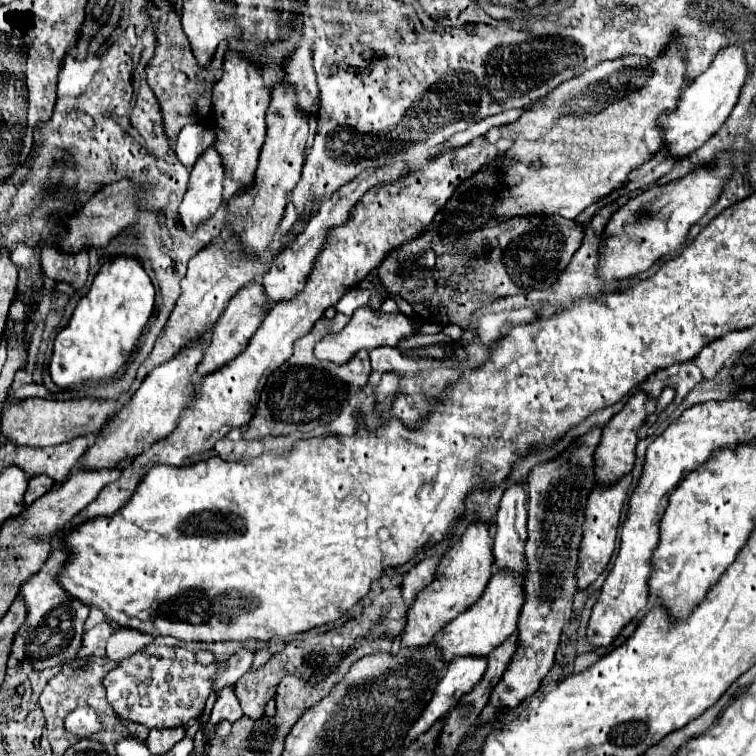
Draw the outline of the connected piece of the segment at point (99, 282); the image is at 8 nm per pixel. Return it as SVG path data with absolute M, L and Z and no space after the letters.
M120 255L118 259L104 263L98 275L94 277L90 291L80 299L78 307L74 309L70 323L56 335L54 353L50 359L52 381L58 387L70 387L70 385L80 385L84 379L112 377L126 363L126 353L132 353L142 329L146 327L152 315L152 309L154 309L154 285L138 257Z

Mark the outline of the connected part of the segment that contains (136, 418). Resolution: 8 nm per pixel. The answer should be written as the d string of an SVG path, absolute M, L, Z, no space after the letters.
M204 339L186 347L176 359L162 363L156 367L134 393L134 397L118 411L114 421L108 423L104 431L96 435L94 445L90 445L82 457L80 467L122 467L130 463L136 455L144 453L144 449L160 439L164 439L170 431L174 431L180 411L188 401L194 399L194 385L190 381L196 365L204 355Z

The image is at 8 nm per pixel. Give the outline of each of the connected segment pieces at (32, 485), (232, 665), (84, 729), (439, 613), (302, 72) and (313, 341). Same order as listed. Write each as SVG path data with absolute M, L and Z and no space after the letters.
M36 475L36 477L32 477L30 481L28 481L28 491L24 493L24 497L26 497L26 505L30 505L32 501L36 501L38 497L42 497L50 487L54 485L54 481L50 479L50 477L46 477L46 475Z
M240 649L236 655L232 655L226 663L226 667L220 671L216 683L214 683L214 691L216 695L224 689L224 687L230 687L234 685L252 665L252 653L248 649Z
M78 707L66 717L66 731L78 737L90 737L100 731L100 719L90 707Z
M472 523L466 527L462 539L448 549L442 557L432 583L428 583L422 591L416 593L414 603L408 609L408 621L400 635L402 647L424 647L434 635L468 607L472 607L484 593L490 577L492 577L492 537L486 525Z
M298 47L292 61L286 67L286 77L296 85L296 95L300 95L300 107L308 111L308 117L318 117L318 85L312 67L312 53L306 47Z
M316 323L314 329L294 343L292 357L268 377L254 419L242 427L244 439L260 439L264 435L288 435L294 431L310 433L314 427L330 423L336 417L330 415L330 411L340 411L356 391L364 389L370 377L368 351L358 351L358 355L344 365L320 361L314 357L314 347L324 337L324 333L324 325Z

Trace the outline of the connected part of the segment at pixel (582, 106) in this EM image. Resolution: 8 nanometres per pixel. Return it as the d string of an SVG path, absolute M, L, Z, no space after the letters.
M676 47L660 55L660 59L626 55L614 61L604 61L582 75L564 81L530 109L524 109L516 121L490 129L484 135L488 143L496 143L502 137L514 141L514 145L500 157L498 169L504 175L504 185L498 191L500 207L496 207L496 219L532 215L562 215L566 219L576 219L586 207L622 187L634 167L650 161L654 153L662 149L656 119L662 111L676 107L682 91L684 63L680 61Z

